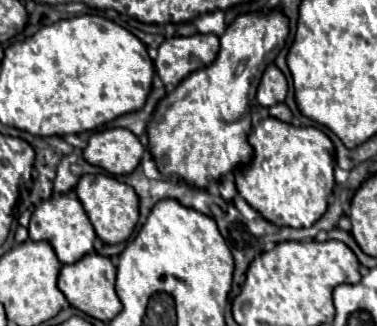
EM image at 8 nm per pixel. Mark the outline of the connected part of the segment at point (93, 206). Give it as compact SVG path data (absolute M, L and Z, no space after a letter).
M95 174L95 176L81 176L75 192L77 192L77 198L83 204L97 236L105 244L121 244L133 234L135 224L139 220L139 198L131 186L111 178L107 174Z

